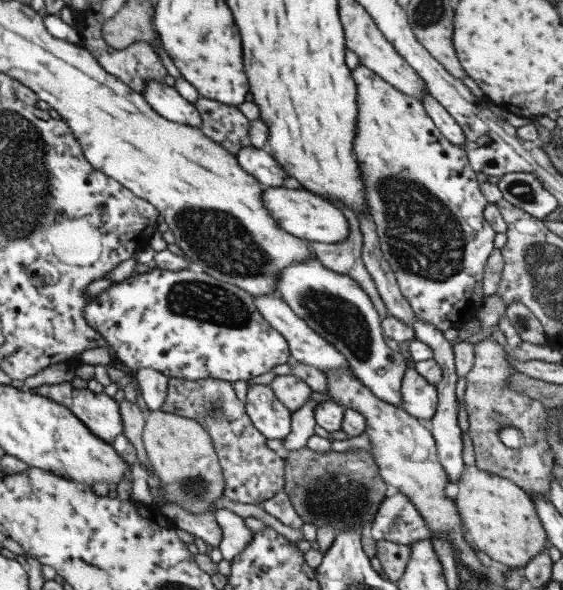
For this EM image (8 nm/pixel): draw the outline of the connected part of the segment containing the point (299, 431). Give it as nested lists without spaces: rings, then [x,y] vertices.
[[[307,400],[302,407],[291,412],[290,431],[282,439],[282,447],[288,452],[298,450],[305,446],[306,440],[315,433],[314,408],[318,405],[315,400]]]

